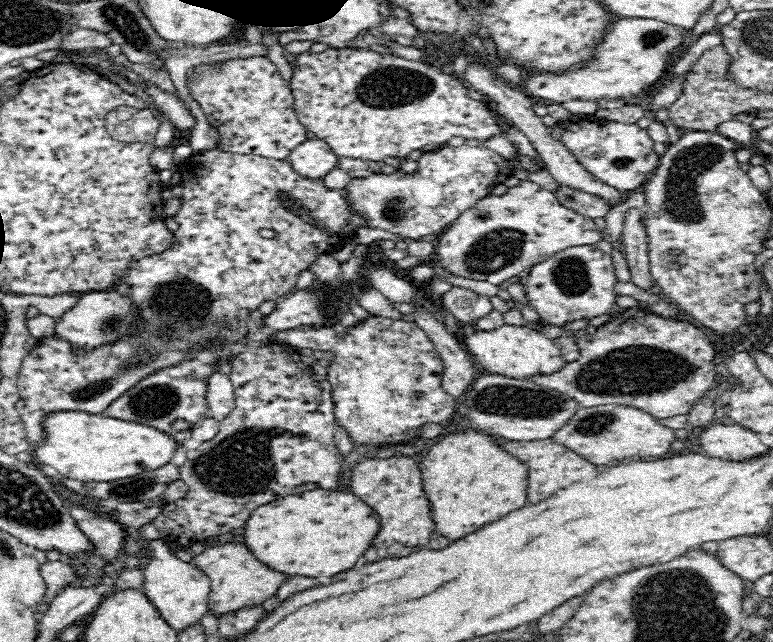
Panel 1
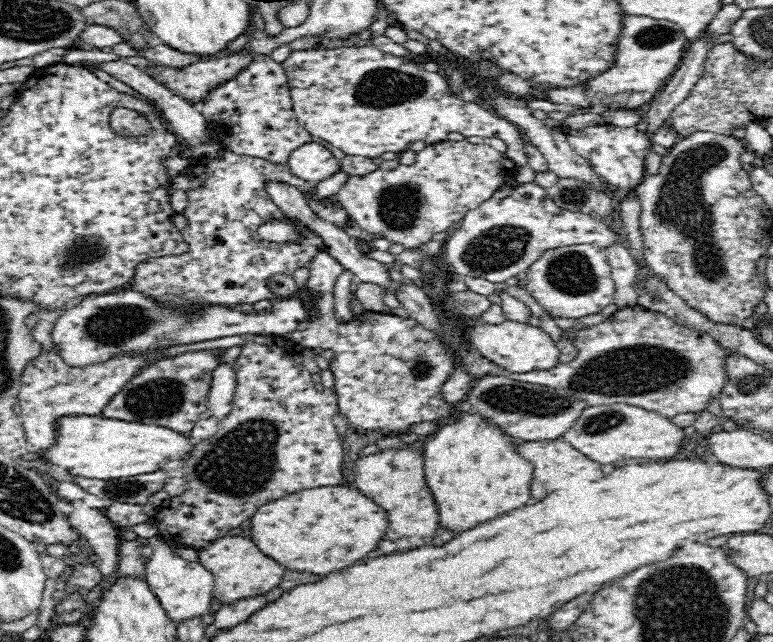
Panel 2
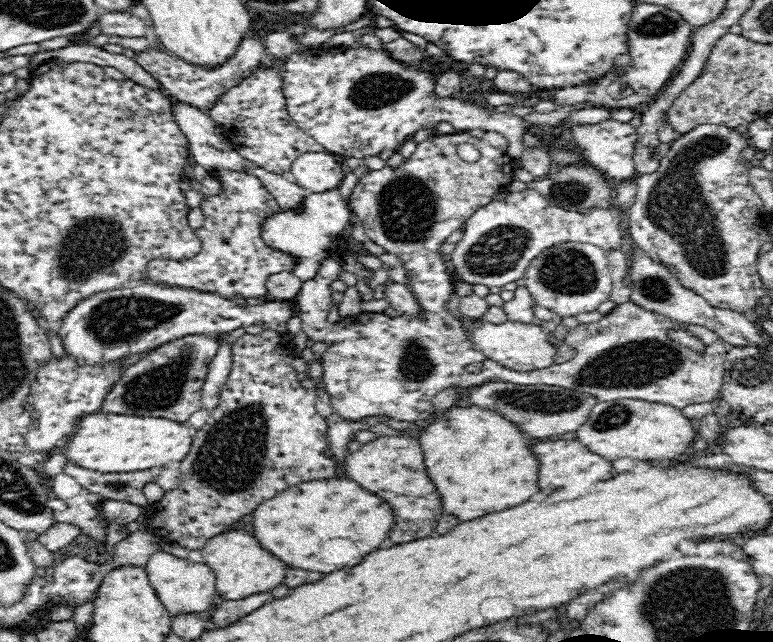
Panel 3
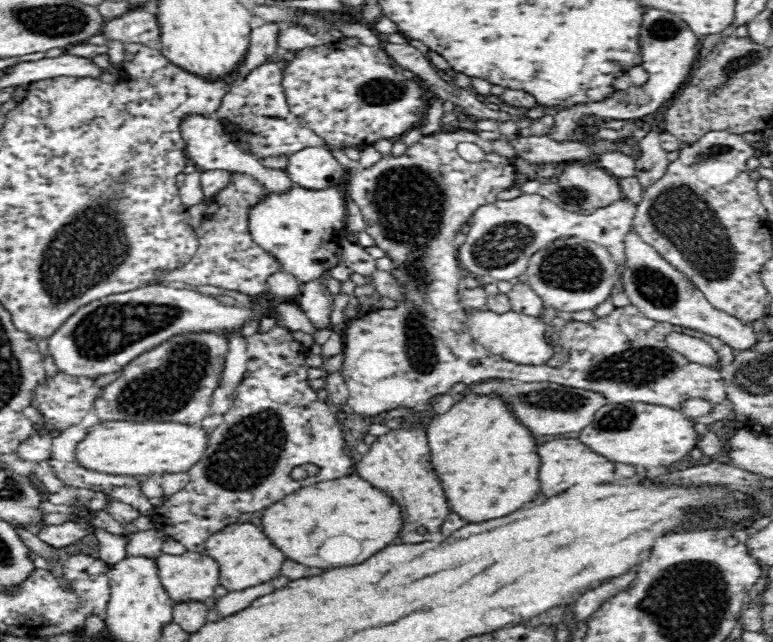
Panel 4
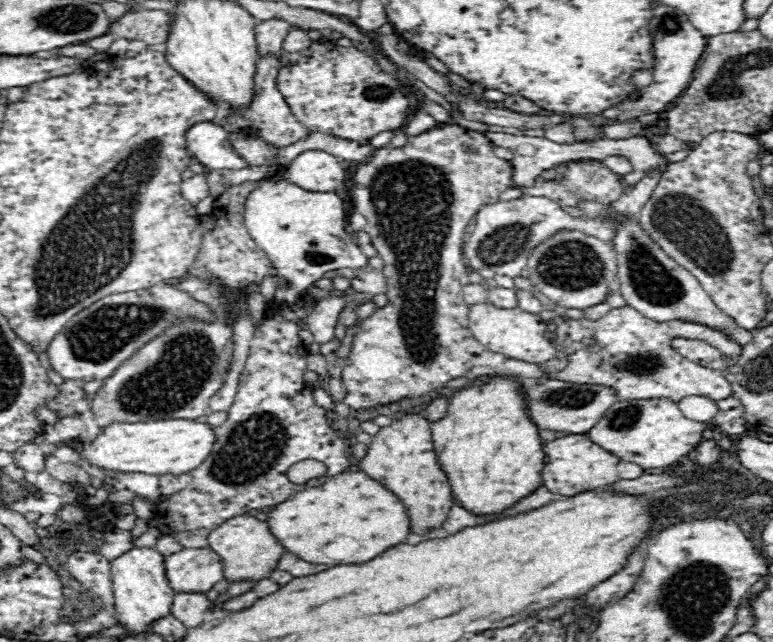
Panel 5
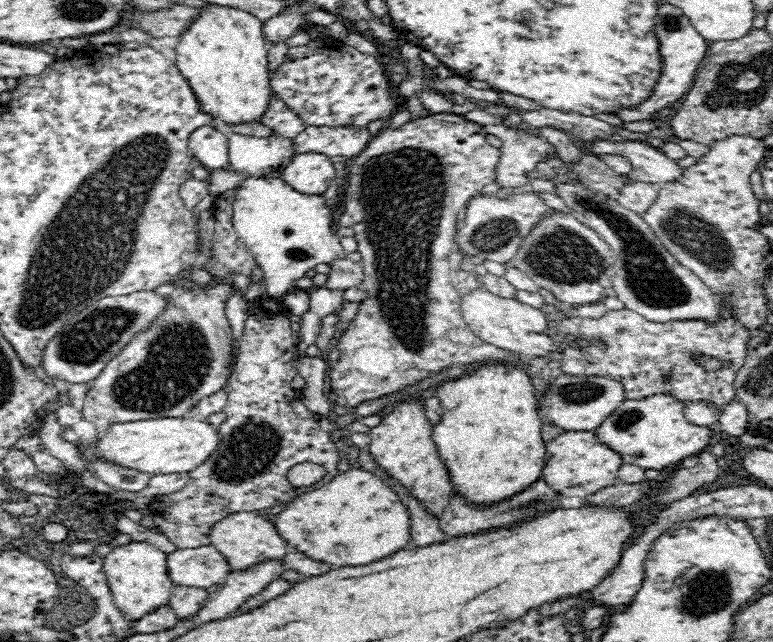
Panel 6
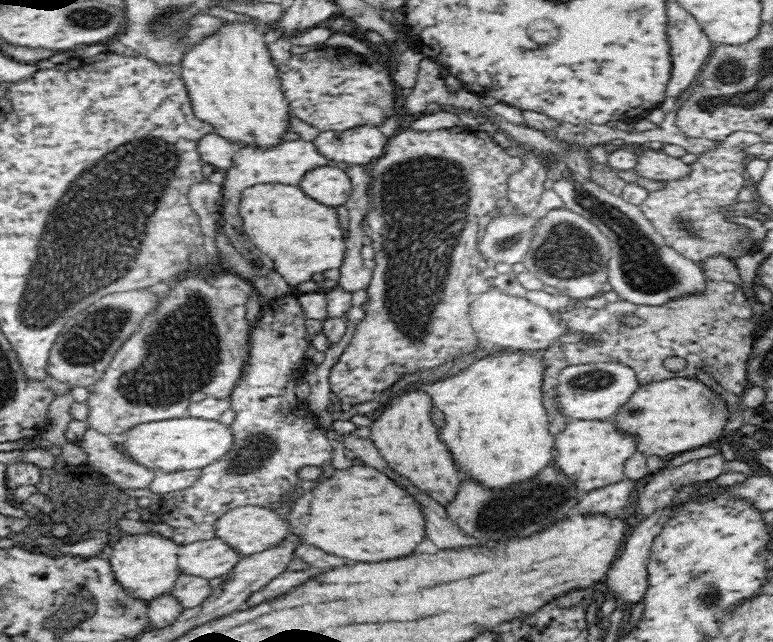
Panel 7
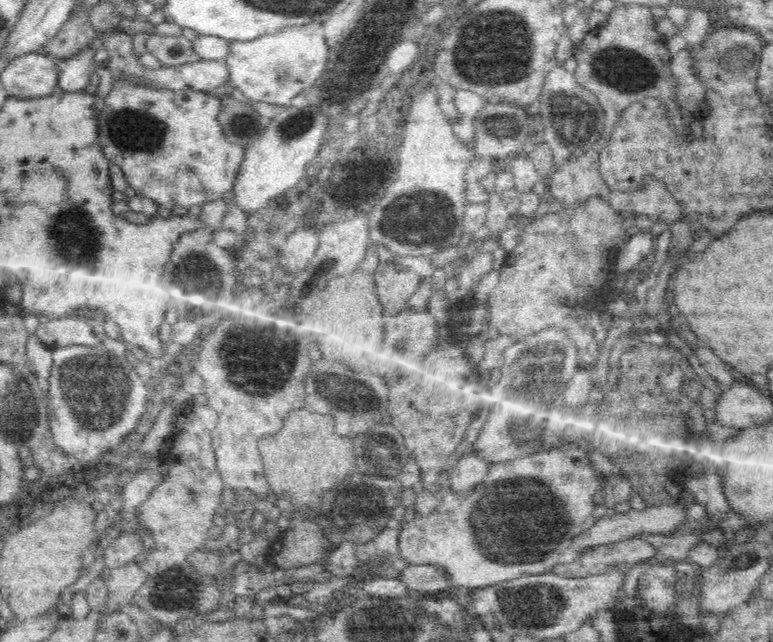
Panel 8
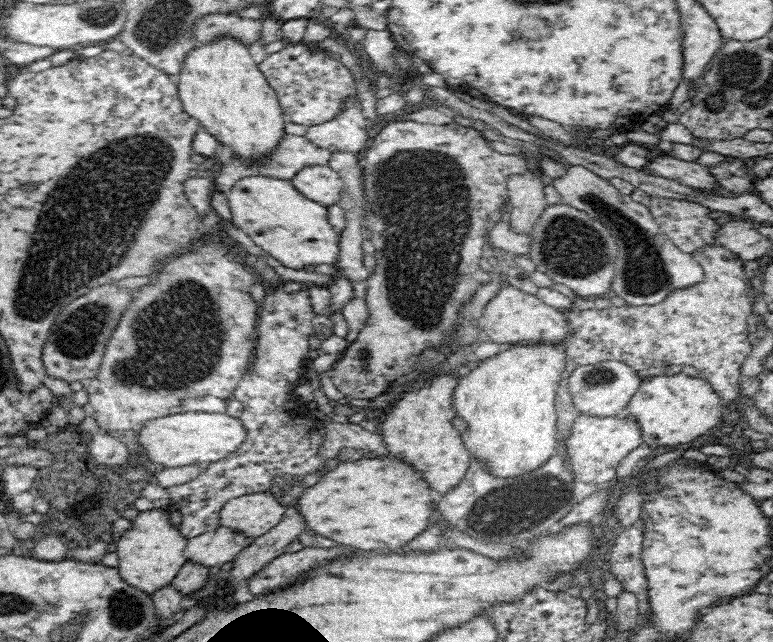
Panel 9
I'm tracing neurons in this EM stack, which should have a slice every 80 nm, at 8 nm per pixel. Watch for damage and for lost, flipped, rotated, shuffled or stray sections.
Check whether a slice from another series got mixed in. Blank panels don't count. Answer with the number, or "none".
8

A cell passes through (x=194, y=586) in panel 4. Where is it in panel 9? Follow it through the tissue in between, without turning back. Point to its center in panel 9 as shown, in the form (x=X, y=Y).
(x=219, y=547)

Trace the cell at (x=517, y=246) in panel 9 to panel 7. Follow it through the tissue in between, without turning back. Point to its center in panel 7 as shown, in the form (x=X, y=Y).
(x=506, y=239)

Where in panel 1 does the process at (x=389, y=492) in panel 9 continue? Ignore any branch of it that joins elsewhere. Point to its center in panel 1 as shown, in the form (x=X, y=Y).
(x=317, y=533)

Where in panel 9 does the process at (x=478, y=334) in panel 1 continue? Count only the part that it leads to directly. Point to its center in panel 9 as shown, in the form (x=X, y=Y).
(x=512, y=317)

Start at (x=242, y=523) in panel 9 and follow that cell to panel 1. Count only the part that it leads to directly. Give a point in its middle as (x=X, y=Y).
(x=238, y=581)

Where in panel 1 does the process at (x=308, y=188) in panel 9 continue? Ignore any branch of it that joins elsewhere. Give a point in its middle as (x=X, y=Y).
(x=313, y=160)

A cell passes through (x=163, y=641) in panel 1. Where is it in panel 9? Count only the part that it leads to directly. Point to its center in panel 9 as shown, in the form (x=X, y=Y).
(x=152, y=553)

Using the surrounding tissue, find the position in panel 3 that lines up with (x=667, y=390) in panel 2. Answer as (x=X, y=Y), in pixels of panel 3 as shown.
(x=667, y=383)

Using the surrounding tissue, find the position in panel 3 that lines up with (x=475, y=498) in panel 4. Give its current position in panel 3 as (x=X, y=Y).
(x=476, y=494)

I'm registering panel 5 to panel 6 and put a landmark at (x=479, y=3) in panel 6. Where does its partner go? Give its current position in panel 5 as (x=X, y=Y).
(x=484, y=14)

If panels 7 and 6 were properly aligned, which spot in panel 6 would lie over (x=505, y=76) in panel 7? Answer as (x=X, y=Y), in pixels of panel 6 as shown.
(x=488, y=62)

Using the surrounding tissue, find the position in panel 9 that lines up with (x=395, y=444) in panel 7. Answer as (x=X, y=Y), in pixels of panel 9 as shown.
(x=404, y=443)

